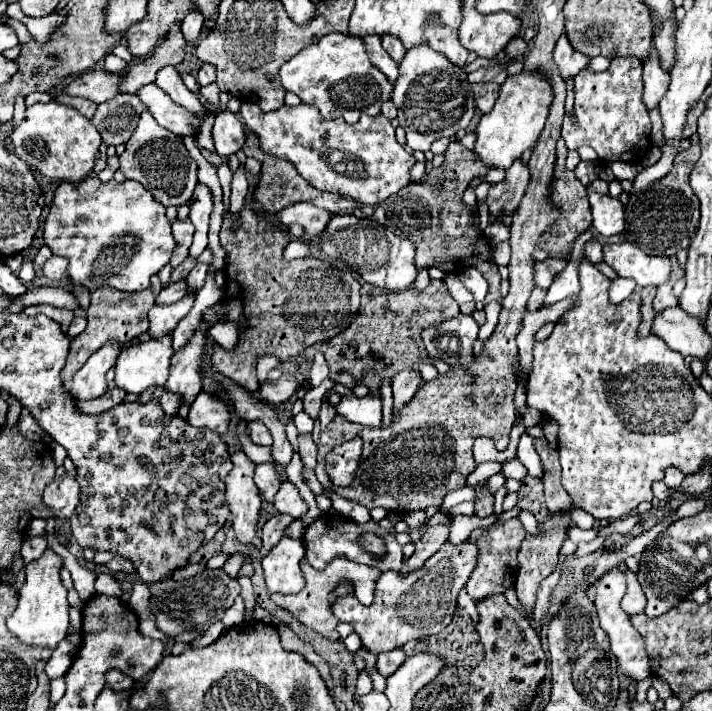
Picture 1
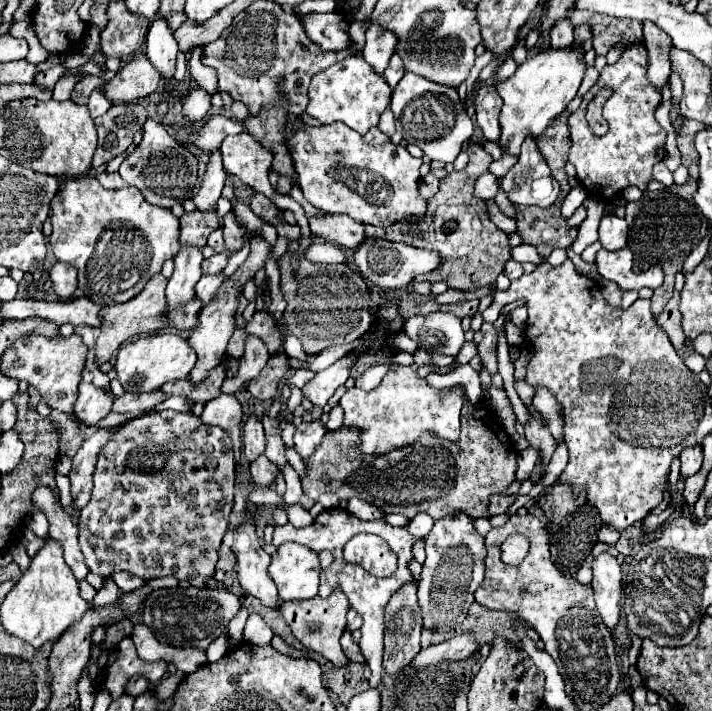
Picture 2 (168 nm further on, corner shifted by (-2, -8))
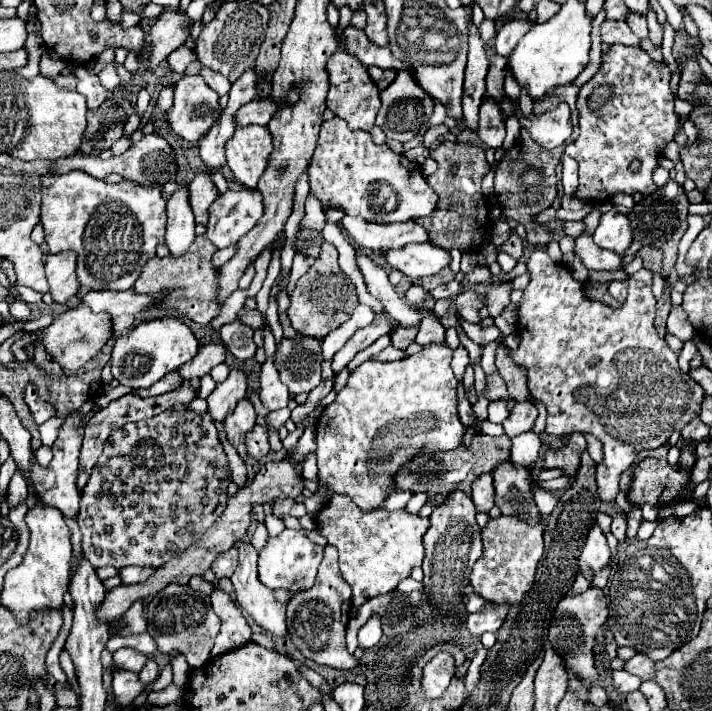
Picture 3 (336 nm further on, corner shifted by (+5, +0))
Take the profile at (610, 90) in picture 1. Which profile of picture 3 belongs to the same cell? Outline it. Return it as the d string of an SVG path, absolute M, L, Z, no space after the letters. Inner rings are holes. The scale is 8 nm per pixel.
M613 44L601 54L599 72L581 86L577 96L581 134L575 142L565 146L565 154L579 164L579 198L605 200L617 192L651 194L657 190L651 174L657 168L657 158L665 144L673 140L679 128L679 116L673 110L669 80L671 72L667 64L655 62L643 48ZM599 84L611 84L615 88L613 98L597 112L591 112L587 108L587 98ZM635 158L641 160L641 170L637 174L629 172L629 164Z

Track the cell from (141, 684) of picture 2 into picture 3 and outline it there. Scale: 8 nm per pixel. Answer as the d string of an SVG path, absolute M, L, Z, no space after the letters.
M149 658L149 660L147 660L147 664L143 666L143 670L139 672L139 680L141 680L143 684L147 684L147 686L149 686L149 684L151 684L151 682L153 682L157 676L159 676L157 662L155 662L153 658Z

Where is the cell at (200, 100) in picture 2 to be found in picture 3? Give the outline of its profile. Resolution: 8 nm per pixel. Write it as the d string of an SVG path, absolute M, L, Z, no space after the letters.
M183 76L175 86L175 100L173 100L171 110L167 112L169 126L181 138L185 138L189 142L197 142L207 132L207 128L211 128L211 124L215 124L219 118L217 100L219 100L219 96L207 86L203 76Z

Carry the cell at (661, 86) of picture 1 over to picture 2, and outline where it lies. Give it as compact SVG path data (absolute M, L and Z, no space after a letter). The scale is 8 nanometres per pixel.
M650 20L642 22L642 30L644 30L644 44L648 48L648 80L658 90L662 90L664 82L670 76L668 52L670 52L672 40L670 40L670 36L666 36L666 32L662 32Z

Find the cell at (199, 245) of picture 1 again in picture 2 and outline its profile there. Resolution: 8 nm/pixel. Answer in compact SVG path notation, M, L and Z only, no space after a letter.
M216 148L214 152L210 152L210 160L208 160L208 168L206 168L202 186L200 186L200 190L198 190L196 198L194 198L196 208L200 208L200 210L214 208L220 194L222 194L224 184L226 184L226 170L222 166L220 150Z

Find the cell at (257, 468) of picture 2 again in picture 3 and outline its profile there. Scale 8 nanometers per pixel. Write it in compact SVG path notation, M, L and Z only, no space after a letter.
M255 426L249 434L247 434L247 452L251 458L261 460L263 456L269 454L269 442L267 442L267 430L265 426Z

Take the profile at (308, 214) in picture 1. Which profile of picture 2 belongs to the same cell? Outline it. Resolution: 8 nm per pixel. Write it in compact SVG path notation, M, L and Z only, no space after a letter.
M324 214L324 216L312 218L310 228L314 236L326 238L328 242L350 250L356 250L358 244L366 240L364 224L352 220L346 214Z

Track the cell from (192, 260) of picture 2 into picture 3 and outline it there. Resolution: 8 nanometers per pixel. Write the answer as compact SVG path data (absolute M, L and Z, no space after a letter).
M179 184L177 192L167 202L165 246L173 258L183 256L195 242L195 220L187 202L187 194L187 184Z

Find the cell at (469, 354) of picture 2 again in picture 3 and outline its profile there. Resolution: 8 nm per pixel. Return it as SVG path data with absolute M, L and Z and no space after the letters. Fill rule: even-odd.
M429 344L429 346L423 346L423 350L419 354L413 354L413 356L407 356L405 360L399 360L399 362L379 362L379 360L367 360L365 364L361 364L357 370L351 372L349 380L347 380L347 386L337 392L337 398L331 406L327 406L321 414L321 418L317 420L317 466L319 466L319 480L325 482L329 486L331 492L337 492L337 494L347 494L353 498L353 502L361 508L361 510L375 510L385 498L387 494L393 490L393 474L399 470L399 466L407 464L419 450L453 450L461 444L461 436L465 432L465 426L461 424L459 416L457 416L457 378L453 376L451 372L451 356L453 356L453 350L449 346L439 346L439 344ZM393 436L399 436L397 442L399 446L391 446L391 444L385 444L389 442L389 438Z

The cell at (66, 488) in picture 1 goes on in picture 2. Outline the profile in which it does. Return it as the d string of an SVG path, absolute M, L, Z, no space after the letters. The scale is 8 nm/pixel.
M122 424L94 430L94 432L84 440L82 448L74 454L74 458L72 458L72 472L70 472L74 508L82 510L82 508L88 504L88 500L90 500L90 490L92 490L92 472L94 472L94 466L96 466L96 458L98 458L102 446L106 444L106 440L110 440L110 436L114 436L114 432L116 432L120 426L122 426Z

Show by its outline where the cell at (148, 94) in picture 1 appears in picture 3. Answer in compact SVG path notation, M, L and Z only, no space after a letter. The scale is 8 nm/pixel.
M271 98L267 100L253 100L249 104L243 104L235 114L237 126L249 126L259 124L265 126L267 120L271 120L271 112L275 112L275 104L271 104Z

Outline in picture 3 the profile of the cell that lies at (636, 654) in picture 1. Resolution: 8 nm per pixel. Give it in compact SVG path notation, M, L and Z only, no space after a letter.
M595 524L591 528L591 532L587 534L587 542L579 556L579 568L581 568L583 576L589 580L589 584L593 584L595 574L599 574L601 570L605 570L609 566L609 560L611 560L611 550L607 546L605 534Z

